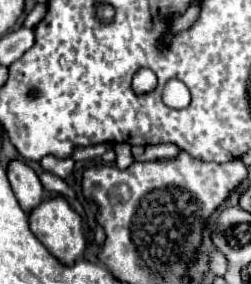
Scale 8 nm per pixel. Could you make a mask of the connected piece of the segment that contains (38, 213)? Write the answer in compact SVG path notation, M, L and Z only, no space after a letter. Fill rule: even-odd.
M48 198L28 214L32 234L64 264L72 264L86 248L82 220L64 198Z

